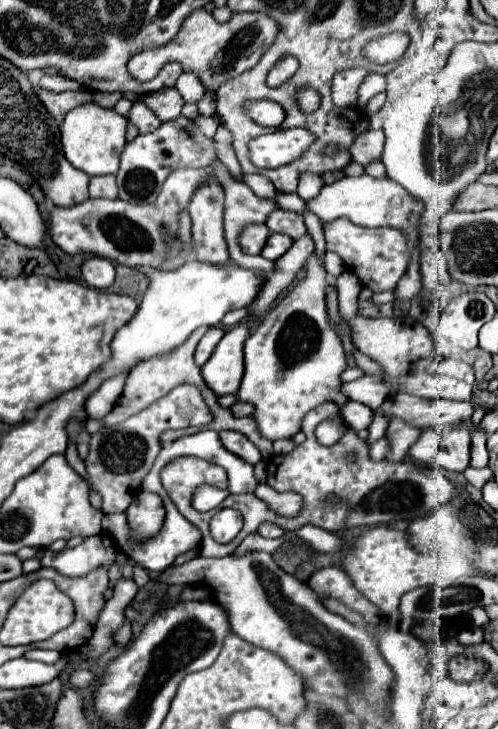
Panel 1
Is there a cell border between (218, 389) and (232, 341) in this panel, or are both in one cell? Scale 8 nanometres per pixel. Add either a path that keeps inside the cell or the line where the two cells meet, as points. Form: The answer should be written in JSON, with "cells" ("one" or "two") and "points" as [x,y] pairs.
{"cells":"one","points":[[214,371]]}

